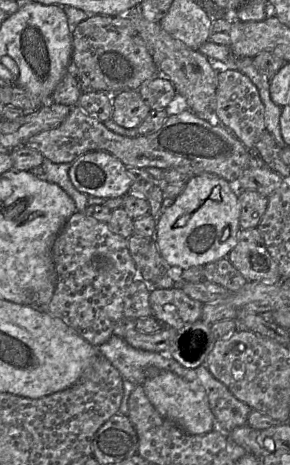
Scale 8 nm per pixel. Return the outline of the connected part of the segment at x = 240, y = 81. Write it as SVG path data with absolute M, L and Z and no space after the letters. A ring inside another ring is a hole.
M226 69L217 73L213 116L215 121L226 127L251 151L254 150L259 135L265 130L265 107L259 91L246 75L237 70Z

